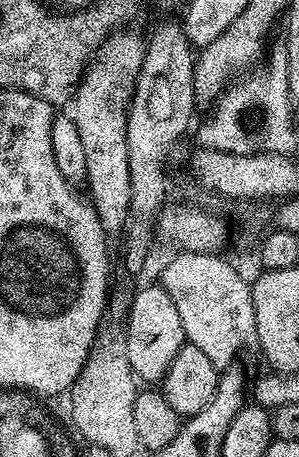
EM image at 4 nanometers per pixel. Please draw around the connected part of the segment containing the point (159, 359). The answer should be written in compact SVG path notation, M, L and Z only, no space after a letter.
M160 284L146 286L139 294L135 293L130 300L130 312L124 319L124 329L126 359L135 375L146 384L161 383L172 360L176 360L176 352L187 345L184 324L180 320L180 312L176 312L176 304L172 304L172 296L168 296Z

